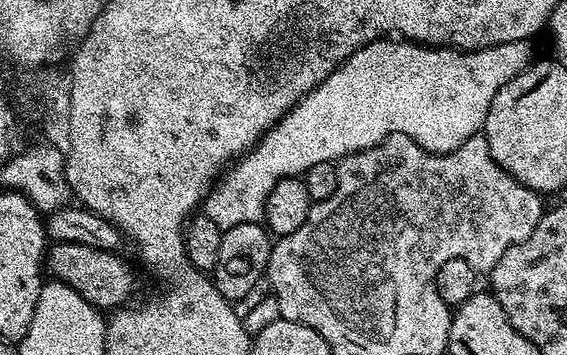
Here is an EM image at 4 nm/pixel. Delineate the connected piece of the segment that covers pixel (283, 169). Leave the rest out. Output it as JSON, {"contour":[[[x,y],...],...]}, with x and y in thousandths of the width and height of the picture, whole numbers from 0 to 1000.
{"contour":[[[924,107],[922,113],[908,113],[894,124],[861,130],[850,141],[810,141],[788,130],[746,130],[720,113],[667,113],[647,121],[640,135],[633,135],[623,149],[610,175],[603,175],[601,183],[594,189],[594,197],[584,203],[584,214],[577,214],[577,225],[563,234],[547,265],[536,265],[473,372],[460,383],[460,392],[441,417],[439,431],[425,437],[422,451],[413,454],[409,465],[392,487],[386,510],[370,532],[358,572],[358,600],[372,620],[379,620],[379,631],[386,631],[392,654],[400,642],[414,642],[411,625],[436,631],[432,614],[451,614],[451,620],[460,625],[462,620],[455,614],[453,603],[459,603],[466,617],[471,552],[478,552],[478,530],[485,530],[485,518],[492,504],[534,496],[550,468],[564,456],[593,459],[596,451],[612,442],[614,434],[624,434],[626,428],[646,423],[661,406],[668,406],[686,377],[716,377],[718,383],[725,383],[725,394],[732,394],[732,406],[739,406],[762,434],[787,434],[802,417],[810,417],[810,406],[831,394],[831,383],[838,383],[854,369],[859,315],[866,304],[866,282],[873,282],[873,259],[880,248],[887,248],[887,237],[894,237],[908,214],[921,208],[931,186],[940,183],[944,172],[940,124],[935,110]]]}

